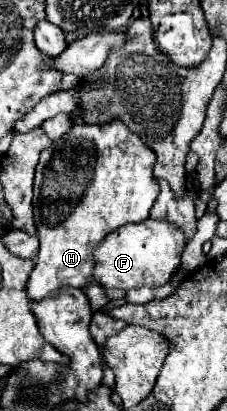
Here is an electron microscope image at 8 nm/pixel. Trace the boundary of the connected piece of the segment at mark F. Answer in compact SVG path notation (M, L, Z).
M144 220L110 232L94 250L94 278L104 288L140 288L166 284L180 266L184 234L166 220Z

